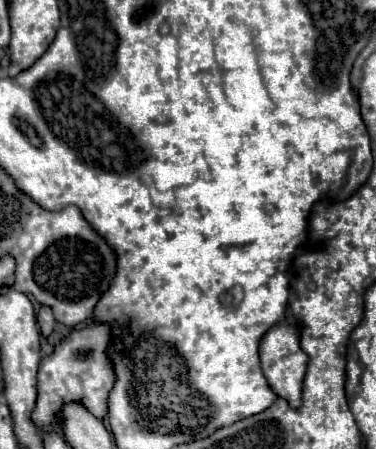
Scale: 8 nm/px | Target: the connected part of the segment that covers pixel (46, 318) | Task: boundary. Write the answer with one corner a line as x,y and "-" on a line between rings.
40,306
40,310
38,310
38,326
40,326
40,330
42,330
44,336
48,336
52,332
54,322
56,320
52,316
52,308
50,306

